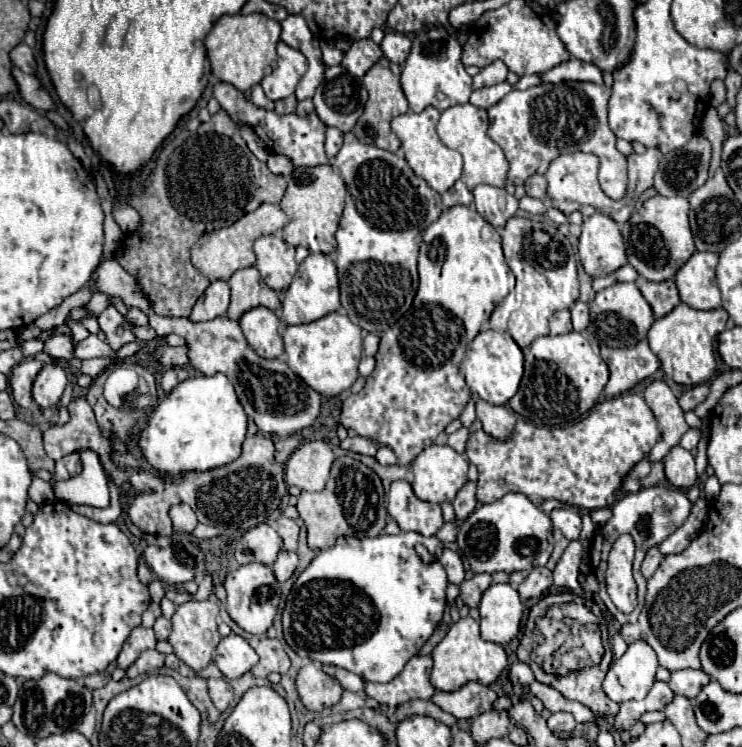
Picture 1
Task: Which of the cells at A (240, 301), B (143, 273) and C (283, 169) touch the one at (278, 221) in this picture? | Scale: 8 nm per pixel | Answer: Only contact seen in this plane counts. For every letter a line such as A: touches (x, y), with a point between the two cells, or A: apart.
A: touches (239, 269)
B: touches (219, 228)
C: apart

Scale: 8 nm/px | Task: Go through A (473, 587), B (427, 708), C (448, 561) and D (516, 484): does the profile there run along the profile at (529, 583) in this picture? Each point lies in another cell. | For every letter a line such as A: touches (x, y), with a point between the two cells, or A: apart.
A: apart
B: apart
C: apart
D: apart

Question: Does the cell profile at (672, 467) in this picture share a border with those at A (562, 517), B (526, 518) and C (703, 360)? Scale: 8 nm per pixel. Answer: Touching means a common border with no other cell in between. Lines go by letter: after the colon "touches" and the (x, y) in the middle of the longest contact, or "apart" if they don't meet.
A: apart
B: apart
C: apart

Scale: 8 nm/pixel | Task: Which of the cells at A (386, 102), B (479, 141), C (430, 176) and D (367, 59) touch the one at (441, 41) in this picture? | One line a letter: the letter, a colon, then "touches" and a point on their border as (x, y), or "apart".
A: touches (403, 90)
B: touches (454, 105)
C: touches (425, 108)
D: apart

